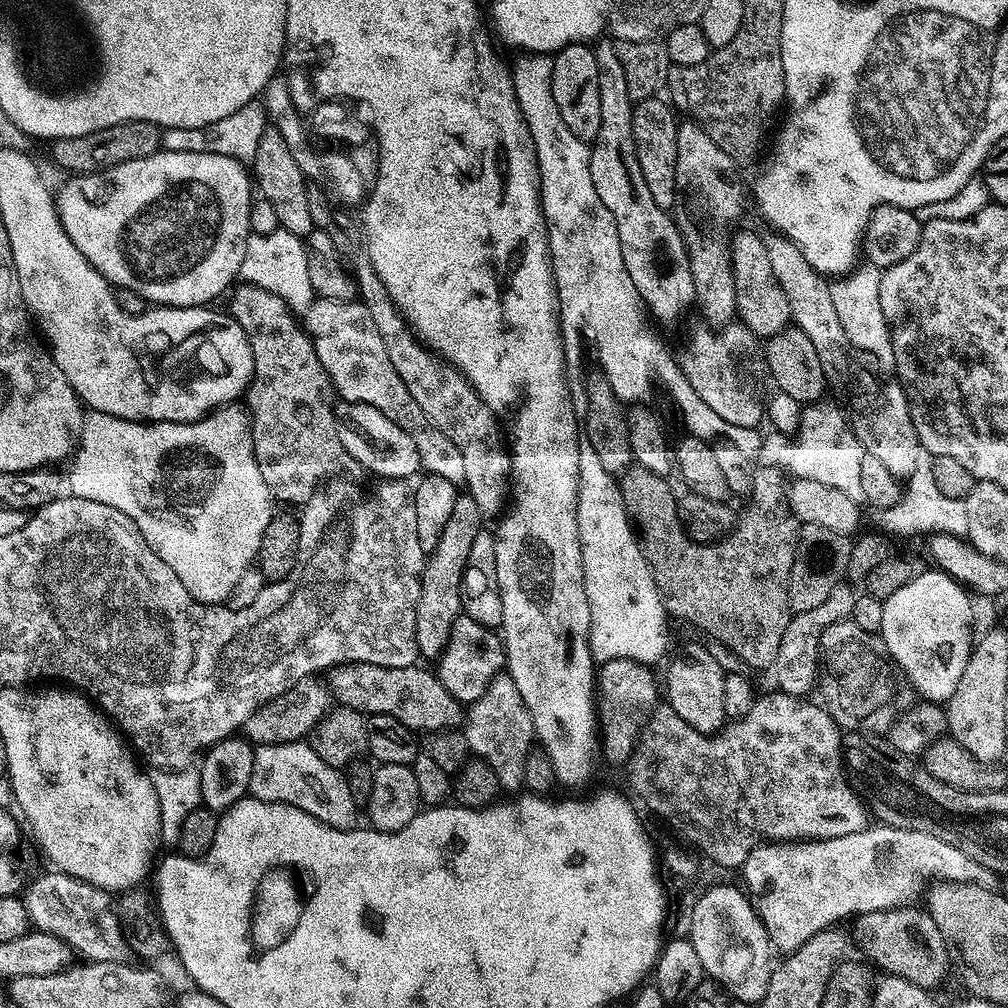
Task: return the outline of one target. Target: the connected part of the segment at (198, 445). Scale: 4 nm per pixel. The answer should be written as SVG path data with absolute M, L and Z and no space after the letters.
M221 406L201 420L188 424L123 420L110 414L85 411L80 443L71 457L72 469L66 472L72 495L90 498L122 510L134 521L142 538L178 574L178 582L203 604L224 604L238 578L253 567L260 555L262 534L274 515L274 501L262 474L252 445L252 425L243 407Z

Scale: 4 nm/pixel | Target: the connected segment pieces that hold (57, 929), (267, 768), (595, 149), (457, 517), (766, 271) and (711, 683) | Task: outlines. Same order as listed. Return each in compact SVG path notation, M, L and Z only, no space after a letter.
M55 870L38 877L33 883L27 885L23 895L24 905L27 908L29 923L40 932L50 933L67 944L71 951L82 955L83 959L90 962L120 962L125 963L130 956L128 944L124 938L111 895L102 888L92 883L82 882L64 872Z
M311 743L262 744L254 754L254 774L250 774L249 793L257 800L298 806L331 828L346 829L357 823L356 808L350 796L348 777L343 771L318 758Z
M604 36L596 43L593 52L598 67L601 125L590 148L590 176L598 198L614 218L623 265L639 292L641 303L656 317L670 320L683 310L684 304L691 305L695 301L687 250L673 215L654 201L642 175L634 146L635 105L627 89L626 74L617 56L615 41Z
M457 494L454 498L454 507L450 510L450 518L442 530L442 538L438 538L438 546L434 546L434 550L427 553L424 569L420 575L420 597L416 611L416 650L423 659L425 656L426 659L435 661L443 655L452 627L462 614L460 607L462 574L466 570L466 558L470 558L470 549L474 547L474 538L478 538L481 530L482 517L478 514L478 505L474 503L474 498L470 498L467 494Z
M741 231L732 245L733 274L736 276L737 306L739 319L759 338L777 336L792 324L792 307L774 278L774 269L770 266L768 245L759 240L752 232Z
M707 647L688 648L681 656L676 656L672 661L669 659L668 673L662 676L662 688L666 693L668 691L667 707L674 710L674 714L678 714L678 718L682 718L682 722L686 722L686 726L690 726L694 730L698 730L707 736L719 732L725 727L728 716L725 709L725 677L726 673L722 666L718 666L718 662L714 662L714 658L709 654Z

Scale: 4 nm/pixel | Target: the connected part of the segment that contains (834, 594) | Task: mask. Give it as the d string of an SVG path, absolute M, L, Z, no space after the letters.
M841 582L830 590L830 598L822 602L822 606L814 606L814 610L806 610L793 615L792 621L786 626L786 634L782 634L782 646L778 646L778 658L774 665L776 672L775 687L781 692L797 698L807 697L808 691L815 689L818 677L822 671L822 653L820 651L820 639L830 626L847 620L854 610L854 602L857 593L852 592L848 582Z

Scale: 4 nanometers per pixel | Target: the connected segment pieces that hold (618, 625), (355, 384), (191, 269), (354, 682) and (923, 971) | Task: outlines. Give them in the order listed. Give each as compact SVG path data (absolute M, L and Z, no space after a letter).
M584 458L580 461L580 493L578 494L578 534L580 535L580 545L582 546L582 566L584 567L584 585L586 586L586 598L590 602L590 650L592 651L593 661L597 665L610 662L611 659L634 659L642 664L649 666L655 665L655 660L663 661L665 659L664 651L668 648L668 623L663 600L660 598L660 591L654 582L654 574L644 557L644 551L640 548L640 541L637 533L634 531L634 525L629 517L626 506L622 502L617 481L613 477L602 474L600 465L591 459Z
M317 298L310 310L303 313L302 323L318 354L318 362L322 362L330 378L335 395L339 399L341 396L341 401L365 404L380 410L386 418L390 418L390 422L414 438L414 446L418 446L420 455L420 467L427 475L446 478L446 482L457 486L463 485L462 454L458 454L458 446L454 446L454 442L450 442L442 430L431 424L426 414L418 410L418 402L410 398L410 390L406 390L402 378L398 378L398 370L394 370L390 358L386 358L382 334L378 334L378 326L374 326L374 318L370 318L368 307L356 300Z
M161 150L104 172L73 175L54 199L70 240L109 284L136 291L152 306L199 308L216 302L212 300L227 293L240 275L252 224L252 192L254 196L253 177L241 161L222 154Z
M340 664L337 668L329 668L326 673L326 683L332 691L332 697L337 705L363 712L365 717L374 715L389 715L396 718L404 727L408 727L412 733L435 734L456 730L461 727L466 712L460 701L442 686L439 675L435 671L427 672L416 664L410 666L374 666L373 664Z
M919 907L911 908L891 908L885 912L870 912L859 917L860 922L856 926L856 936L854 932L854 944L864 951L865 961L877 964L881 968L880 972L889 976L897 976L905 979L906 982L927 990L935 990L940 983L948 976L950 961L948 958L948 947L946 942L942 942L942 934L934 922L932 913L924 910L919 912Z

